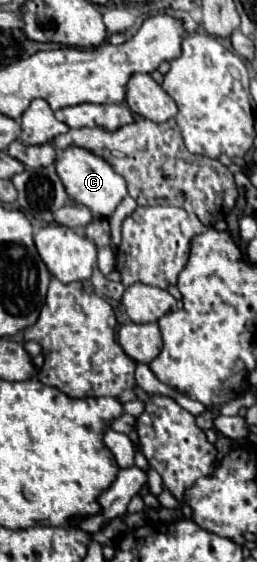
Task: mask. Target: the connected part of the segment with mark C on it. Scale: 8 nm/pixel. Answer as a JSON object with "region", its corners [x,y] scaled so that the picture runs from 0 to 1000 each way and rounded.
{"region":[[[268,262],[253,265],[230,279],[222,279],[222,311],[237,315],[261,343],[300,358],[300,361],[323,361],[331,368],[346,368],[362,375],[362,383],[401,383],[401,386],[424,386],[447,368],[471,361],[471,354],[494,347],[494,329],[486,329],[486,319],[471,311],[455,311],[432,294],[362,276],[354,269],[339,265],[307,265],[307,262]]]}

